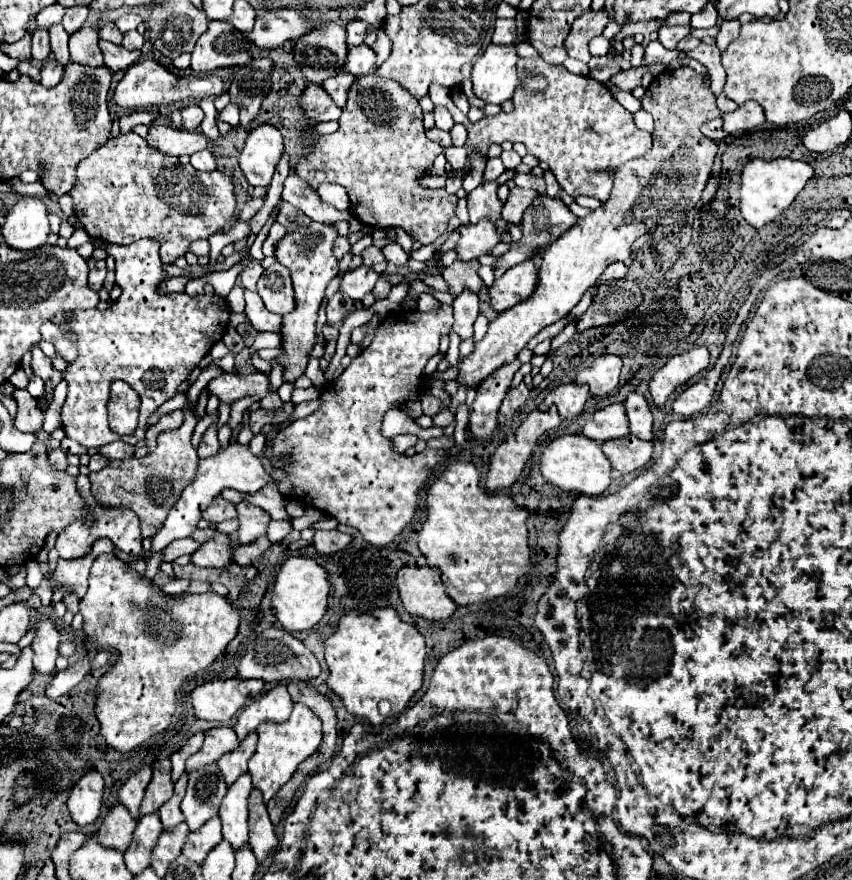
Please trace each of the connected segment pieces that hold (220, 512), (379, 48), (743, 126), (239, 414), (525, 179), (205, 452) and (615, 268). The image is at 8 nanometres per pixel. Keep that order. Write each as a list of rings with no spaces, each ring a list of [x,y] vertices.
[[[216,496],[212,500],[212,504],[208,506],[208,510],[204,510],[202,518],[212,522],[212,524],[218,524],[218,522],[224,522],[224,520],[232,520],[232,518],[236,518],[236,508],[234,508],[234,504],[230,504],[222,496]]]
[[[376,26],[376,32],[378,32],[378,38],[376,38],[372,50],[376,52],[376,68],[378,68],[380,64],[386,62],[386,58],[388,58],[388,54],[390,54],[390,40],[388,40],[388,36],[384,34],[382,26]]]
[[[754,100],[744,102],[742,106],[738,106],[730,114],[722,114],[722,120],[724,120],[724,130],[728,134],[738,132],[738,130],[752,130],[752,128],[758,128],[766,122],[762,106]]]
[[[253,395],[234,402],[231,405],[231,413],[227,425],[232,430],[235,429],[243,421],[243,414],[246,408],[249,407],[250,404],[259,401],[259,399],[258,395]]]
[[[516,174],[516,176],[514,176],[514,182],[516,182],[516,186],[534,190],[534,192],[538,192],[538,194],[544,194],[544,192],[546,192],[546,184],[544,184],[544,178],[542,178],[542,176],[534,176],[534,174]]]
[[[212,424],[212,426],[204,432],[204,438],[202,438],[200,446],[198,446],[198,456],[200,456],[200,458],[210,458],[210,456],[214,456],[218,450],[220,450],[220,446],[218,446],[218,438],[216,438],[216,424]]]
[[[612,264],[612,266],[608,266],[606,268],[606,272],[600,276],[600,282],[614,282],[614,280],[622,280],[624,276],[626,276],[626,272],[628,272],[628,268],[626,268],[626,264]]]

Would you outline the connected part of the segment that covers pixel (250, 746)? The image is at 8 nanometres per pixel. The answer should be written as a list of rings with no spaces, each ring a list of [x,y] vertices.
[[[252,732],[252,734],[248,734],[248,738],[244,738],[244,742],[238,744],[236,750],[232,750],[232,754],[224,754],[224,758],[220,758],[218,766],[226,778],[226,784],[232,784],[240,774],[244,774],[248,770],[246,764],[256,750],[256,742],[258,742],[258,734]]]

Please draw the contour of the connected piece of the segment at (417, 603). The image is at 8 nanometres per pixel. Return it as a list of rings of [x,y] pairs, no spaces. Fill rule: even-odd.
[[[404,566],[396,574],[402,606],[412,616],[426,620],[446,620],[456,604],[446,594],[440,570],[430,566]]]

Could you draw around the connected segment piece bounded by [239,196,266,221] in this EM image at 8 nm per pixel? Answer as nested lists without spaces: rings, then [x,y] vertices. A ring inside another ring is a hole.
[[[266,196],[262,198],[250,198],[239,213],[239,220],[250,220],[264,205]]]

